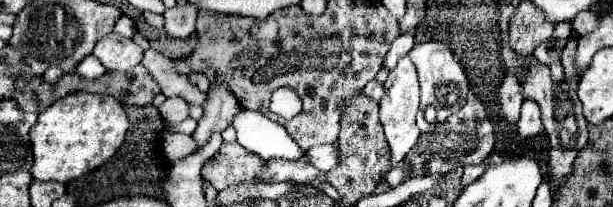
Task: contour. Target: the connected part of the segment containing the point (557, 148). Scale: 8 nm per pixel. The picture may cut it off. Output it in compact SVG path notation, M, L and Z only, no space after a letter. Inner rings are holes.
M518 55L518 61L524 63L526 73L522 77L522 95L536 101L542 109L542 123L546 127L546 133L550 137L550 177L554 187L560 187L566 175L572 171L572 163L578 155L578 151L588 141L588 123L582 115L582 105L574 89L570 89L568 83L554 83L550 79L550 67L536 61L534 55Z

